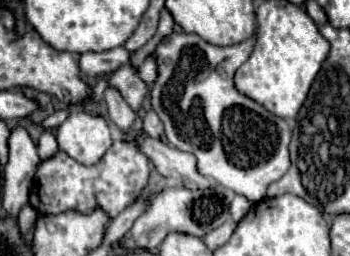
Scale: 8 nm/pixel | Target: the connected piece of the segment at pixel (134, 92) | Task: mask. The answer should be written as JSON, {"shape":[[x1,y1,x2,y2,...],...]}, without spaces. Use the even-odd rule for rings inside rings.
{"shape":[[124,65,120,67,118,71,110,73,108,77,108,87,114,87,120,91,120,95,126,99,126,103,138,111,144,97,148,95,148,87,146,83,138,77,138,73,130,67,130,65]]}

